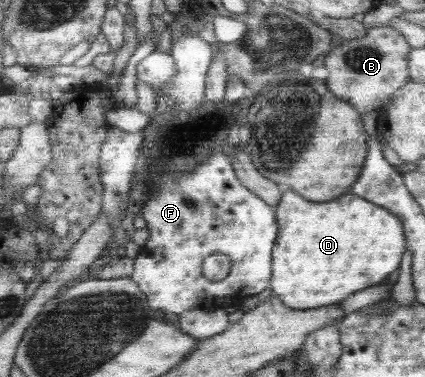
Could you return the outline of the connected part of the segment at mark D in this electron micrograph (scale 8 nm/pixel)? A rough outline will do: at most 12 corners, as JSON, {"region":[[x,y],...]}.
{"region":[[289,190],[269,288],[289,308],[388,283],[399,215]]}

